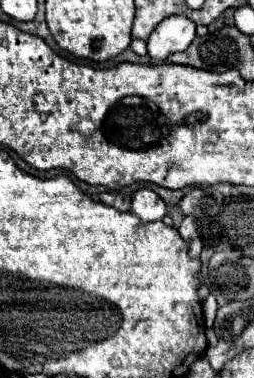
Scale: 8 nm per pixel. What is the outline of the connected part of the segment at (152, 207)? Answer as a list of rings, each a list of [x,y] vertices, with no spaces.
[[[141,188],[133,194],[131,202],[131,212],[137,214],[143,222],[155,222],[165,216],[165,202],[151,190],[151,188]]]

